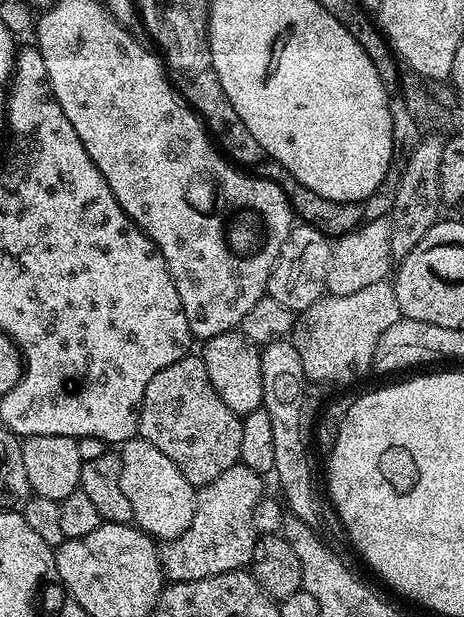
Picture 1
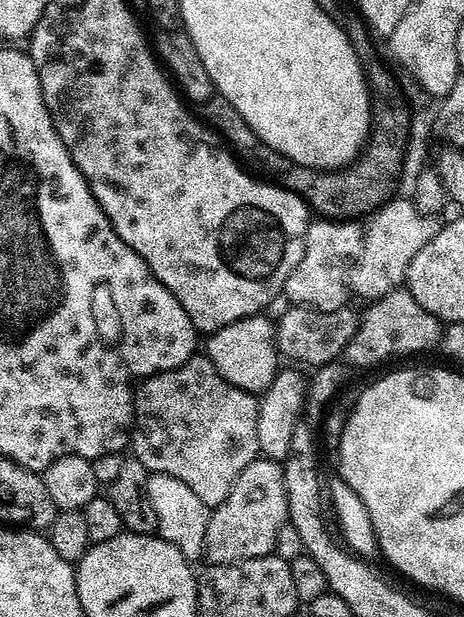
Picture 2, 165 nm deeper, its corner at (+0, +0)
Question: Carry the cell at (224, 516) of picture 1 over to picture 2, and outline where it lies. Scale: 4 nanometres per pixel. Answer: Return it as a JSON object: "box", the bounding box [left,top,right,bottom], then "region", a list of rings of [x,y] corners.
{"box":[203,458,288,564],"region":[[[257,458],[242,470],[238,482],[226,494],[226,498],[216,508],[211,509],[206,526],[206,542],[203,559],[208,564],[236,564],[239,560],[249,560],[259,556],[271,556],[276,551],[278,530],[288,523],[288,499],[283,467],[275,460]]]}

